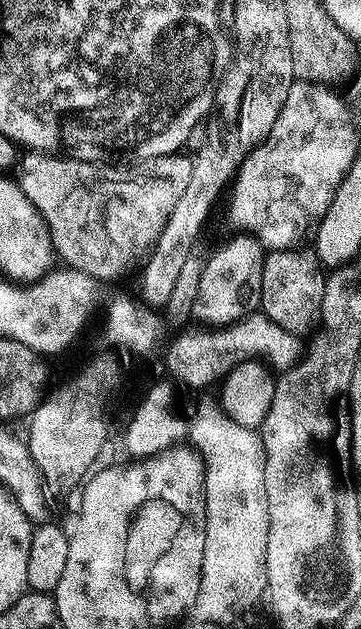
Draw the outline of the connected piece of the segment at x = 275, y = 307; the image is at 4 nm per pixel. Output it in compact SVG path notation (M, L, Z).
M292 248L270 251L263 259L259 306L262 313L266 314L269 320L273 320L273 324L281 324L285 332L293 332L300 336L310 335L320 323L319 313L326 283L325 267L314 249Z

